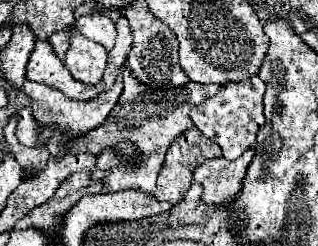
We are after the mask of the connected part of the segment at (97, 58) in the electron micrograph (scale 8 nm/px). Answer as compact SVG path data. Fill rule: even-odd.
M79 34L71 36L71 46L67 50L67 68L77 80L97 84L103 76L105 62L107 50L103 46Z

